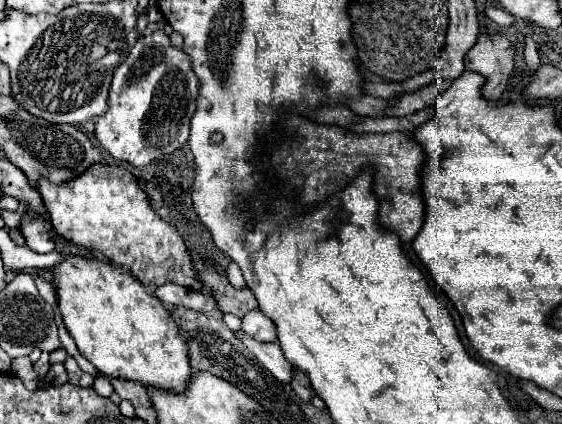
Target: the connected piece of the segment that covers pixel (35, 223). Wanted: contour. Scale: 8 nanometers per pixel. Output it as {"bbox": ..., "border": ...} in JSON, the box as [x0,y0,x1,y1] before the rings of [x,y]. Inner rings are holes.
{"bbox":[20,210,56,254],"border":[[[26,210],[26,222],[24,222],[24,226],[20,230],[22,230],[24,238],[26,238],[28,248],[32,248],[34,252],[48,254],[48,252],[56,250],[52,226],[46,224],[44,218],[34,216],[32,210]]]}

